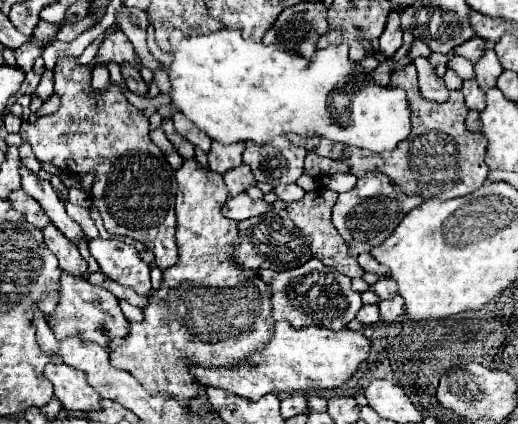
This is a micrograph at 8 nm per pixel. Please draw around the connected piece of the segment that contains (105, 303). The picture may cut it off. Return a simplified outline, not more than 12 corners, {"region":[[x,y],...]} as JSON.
{"region":[[62,271],[44,315],[56,339],[128,335],[110,291]]}

